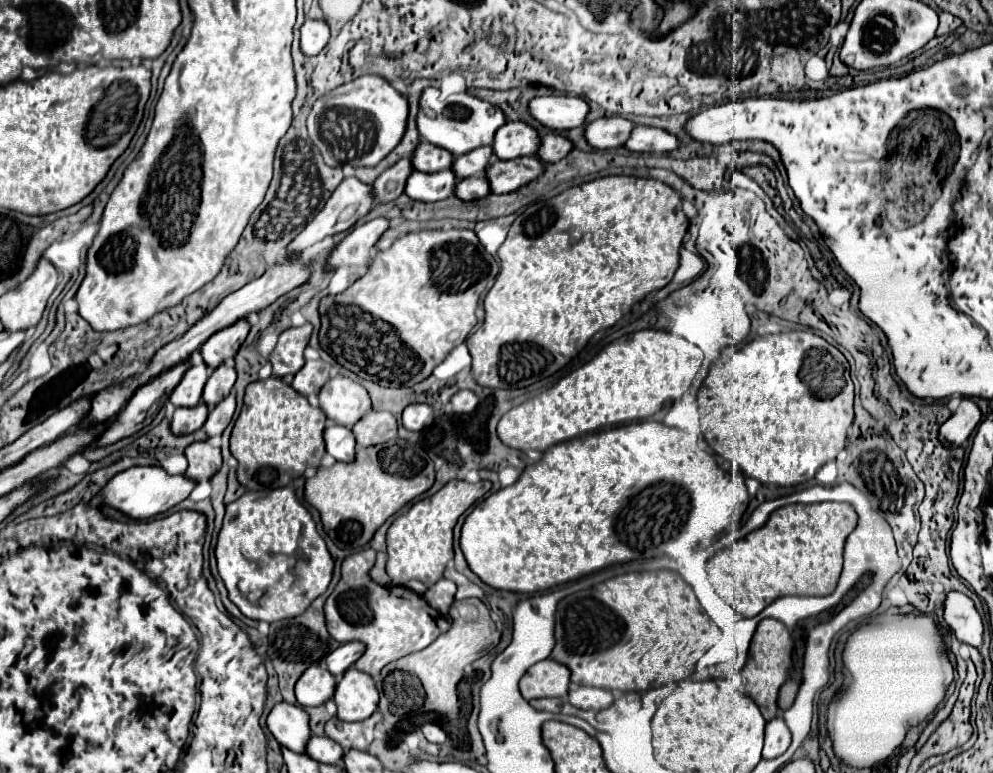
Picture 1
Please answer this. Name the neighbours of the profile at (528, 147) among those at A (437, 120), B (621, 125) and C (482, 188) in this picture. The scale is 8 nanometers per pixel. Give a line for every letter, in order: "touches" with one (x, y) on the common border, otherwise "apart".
A: touches (496, 131)
B: apart
C: apart

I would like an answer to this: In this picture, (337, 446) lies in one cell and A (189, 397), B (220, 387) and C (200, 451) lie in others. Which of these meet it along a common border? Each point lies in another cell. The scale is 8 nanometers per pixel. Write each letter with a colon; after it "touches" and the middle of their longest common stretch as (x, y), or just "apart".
A: apart
B: apart
C: apart

